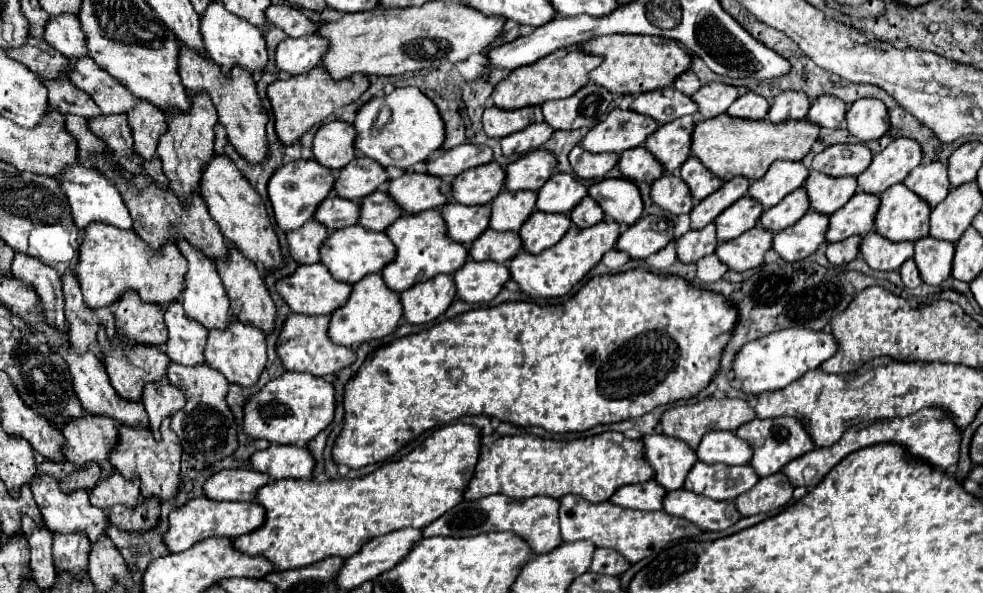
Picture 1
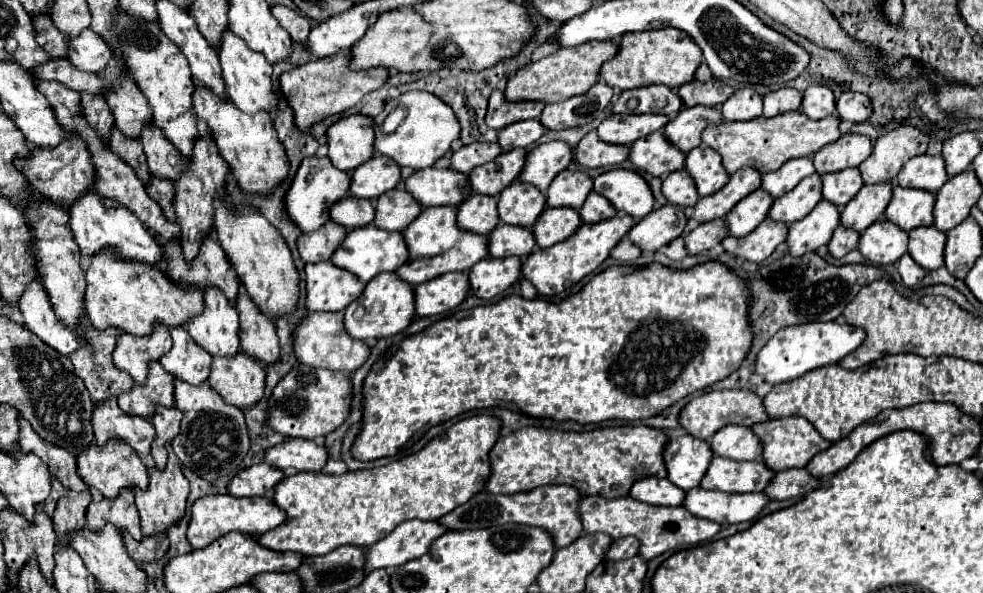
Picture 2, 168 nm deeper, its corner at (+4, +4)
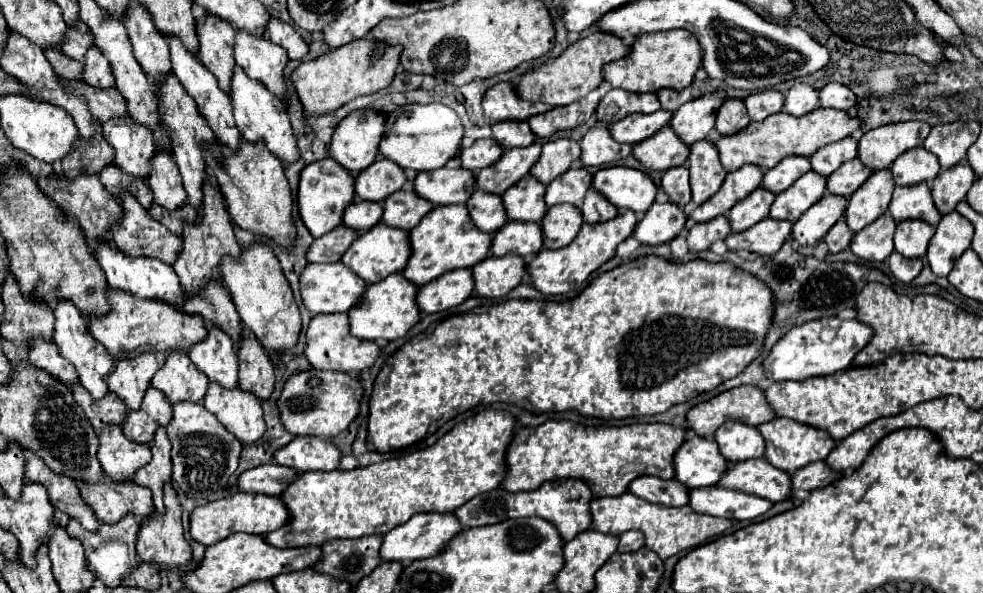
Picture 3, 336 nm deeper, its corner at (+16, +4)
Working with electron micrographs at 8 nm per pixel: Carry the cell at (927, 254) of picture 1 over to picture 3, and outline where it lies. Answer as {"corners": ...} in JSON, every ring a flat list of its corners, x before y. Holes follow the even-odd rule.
{"corners":[[902,220,896,226,894,246,906,258,924,258,934,228,924,220]]}

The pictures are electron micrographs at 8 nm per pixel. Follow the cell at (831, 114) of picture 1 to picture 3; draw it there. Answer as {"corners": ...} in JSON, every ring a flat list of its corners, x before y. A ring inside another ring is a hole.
{"corners":[[794,84,784,100,784,112,792,116,804,116,818,106,818,92,808,84]]}

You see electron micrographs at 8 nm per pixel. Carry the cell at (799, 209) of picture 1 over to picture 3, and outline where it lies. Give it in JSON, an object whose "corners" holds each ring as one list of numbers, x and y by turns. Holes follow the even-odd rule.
{"corners":[[808,172,804,174,800,180,796,180,796,184,788,190,788,192,782,192,776,196,776,204,772,204,772,212,770,212,770,218,774,220,790,220,790,222,796,222,812,204,816,204,826,192,826,176,818,174,818,172]]}

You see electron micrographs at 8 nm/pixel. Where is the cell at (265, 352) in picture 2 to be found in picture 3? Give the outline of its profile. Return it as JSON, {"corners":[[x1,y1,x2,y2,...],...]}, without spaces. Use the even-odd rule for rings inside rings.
{"corners":[[244,328,244,340,238,348,240,358,240,388,244,392,252,392,258,400,270,398,274,392,274,368,268,360,268,354,264,354,264,348,256,344,256,338,252,332,246,332]]}

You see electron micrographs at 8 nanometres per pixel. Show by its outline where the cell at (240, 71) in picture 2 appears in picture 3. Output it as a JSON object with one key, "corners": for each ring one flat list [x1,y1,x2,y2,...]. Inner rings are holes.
{"corners":[[234,68,234,78,232,78,232,104,234,104,234,118,236,126,242,132,242,138,246,142,256,144,258,140,264,140,264,146,280,158,284,164,292,164,300,160,300,150,292,132,292,124,286,112,286,106,276,100,262,84,256,84,256,80,250,80,242,68]]}

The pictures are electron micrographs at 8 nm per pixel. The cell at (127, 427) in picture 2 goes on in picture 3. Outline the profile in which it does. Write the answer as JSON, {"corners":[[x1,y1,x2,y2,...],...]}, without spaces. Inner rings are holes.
{"corners":[[106,426,98,436,100,450,98,460,106,472,106,476,114,482,128,482,134,474,148,464,152,458,150,448,140,448,140,444,132,444,122,432,120,426]]}

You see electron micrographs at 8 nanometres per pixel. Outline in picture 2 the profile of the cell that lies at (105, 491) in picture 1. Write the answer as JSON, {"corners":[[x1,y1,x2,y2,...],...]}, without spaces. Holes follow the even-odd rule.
{"corners":[[122,488,116,498,102,498,100,502,92,502,86,510,86,524,92,530,100,530,106,522,112,522,118,530,128,530,132,538,140,540,140,518,134,504,134,492,130,488]]}

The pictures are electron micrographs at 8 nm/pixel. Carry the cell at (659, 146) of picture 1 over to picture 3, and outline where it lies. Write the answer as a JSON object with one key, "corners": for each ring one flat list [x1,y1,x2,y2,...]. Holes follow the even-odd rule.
{"corners":[[712,92,680,106,672,116,672,128,686,144,704,140,714,128,716,112,724,100,726,92]]}

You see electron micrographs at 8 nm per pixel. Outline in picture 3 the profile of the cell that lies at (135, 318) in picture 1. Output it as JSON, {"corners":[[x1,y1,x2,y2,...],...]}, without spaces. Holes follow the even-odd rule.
{"corners":[[152,352,120,360,116,364,116,372,112,372,112,376,108,378,110,392,114,392,120,400,124,400,128,410,138,410,152,376,164,366,164,360,166,354,160,354,158,358]]}

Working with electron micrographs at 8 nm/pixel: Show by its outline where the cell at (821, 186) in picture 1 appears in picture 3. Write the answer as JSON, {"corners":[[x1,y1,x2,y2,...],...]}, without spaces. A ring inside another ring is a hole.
{"corners":[[860,158,844,162,836,172,828,176,828,192,838,196,852,196,870,176,872,168,866,168]]}

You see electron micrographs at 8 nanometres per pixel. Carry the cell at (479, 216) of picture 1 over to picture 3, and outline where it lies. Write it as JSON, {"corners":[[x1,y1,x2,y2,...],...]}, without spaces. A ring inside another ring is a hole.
{"corners":[[476,190,472,194,472,198,468,200,468,210,470,210,470,216,474,220,474,224,482,230,482,232,490,232,494,234,496,230,500,230,508,216,506,216,506,208,504,208,504,202,498,194,488,194,488,192,482,192,482,190]]}

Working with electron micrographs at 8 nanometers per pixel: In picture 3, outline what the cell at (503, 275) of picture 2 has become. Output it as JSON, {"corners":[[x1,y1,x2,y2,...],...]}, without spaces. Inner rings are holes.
{"corners":[[490,256,476,264,474,268,476,294,484,298,502,298,514,290,526,272,526,262,522,256]]}

